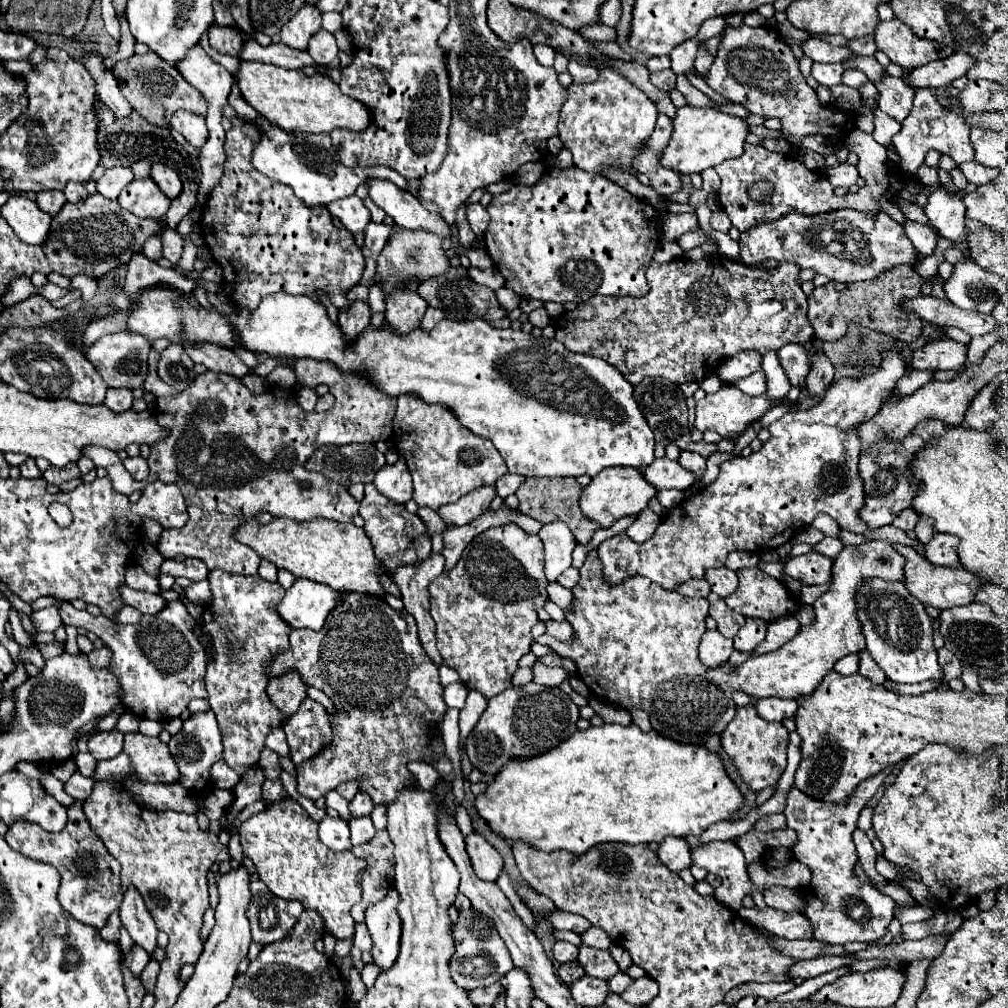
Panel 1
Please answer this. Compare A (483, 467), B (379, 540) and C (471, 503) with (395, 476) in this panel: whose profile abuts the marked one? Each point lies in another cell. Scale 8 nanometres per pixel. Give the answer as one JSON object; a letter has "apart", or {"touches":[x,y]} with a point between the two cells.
{"A":{"touches":[411,477]},"B":{"touches":[386,496]},"C":"apart"}

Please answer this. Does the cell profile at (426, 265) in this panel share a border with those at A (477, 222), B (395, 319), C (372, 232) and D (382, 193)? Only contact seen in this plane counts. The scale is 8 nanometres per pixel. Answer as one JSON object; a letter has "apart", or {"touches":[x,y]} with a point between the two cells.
{"A":"apart","B":{"touches":[396,287]},"C":{"touches":[379,254]},"D":{"touches":[419,230]}}

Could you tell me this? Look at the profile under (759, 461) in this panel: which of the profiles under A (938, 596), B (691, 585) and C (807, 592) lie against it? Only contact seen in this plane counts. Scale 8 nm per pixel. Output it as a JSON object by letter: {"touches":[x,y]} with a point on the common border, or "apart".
{"A":{"touches":[909,546]},"B":{"touches":[687,580]},"C":"apart"}

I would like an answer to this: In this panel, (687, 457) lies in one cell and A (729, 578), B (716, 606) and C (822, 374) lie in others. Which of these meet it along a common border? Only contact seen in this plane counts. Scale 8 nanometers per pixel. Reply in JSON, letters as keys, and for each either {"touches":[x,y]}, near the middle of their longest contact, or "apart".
{"A":"apart","B":"apart","C":"apart"}

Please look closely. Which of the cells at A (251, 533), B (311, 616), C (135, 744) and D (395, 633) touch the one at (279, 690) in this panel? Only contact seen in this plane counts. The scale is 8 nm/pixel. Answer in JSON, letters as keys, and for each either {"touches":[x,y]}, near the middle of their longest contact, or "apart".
{"A":"apart","B":"apart","C":"apart","D":{"touches":[291,671]}}

